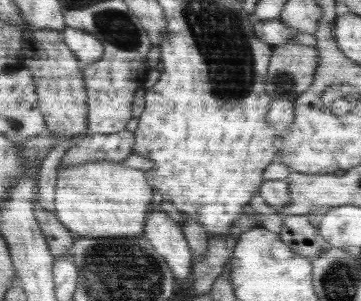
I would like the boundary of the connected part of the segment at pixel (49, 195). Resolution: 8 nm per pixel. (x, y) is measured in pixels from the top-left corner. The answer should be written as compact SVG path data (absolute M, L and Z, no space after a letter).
M75 137L72 141L61 142L57 148L53 148L53 152L49 152L49 156L42 161L38 172L39 190L40 194L38 204L43 206L44 210L50 214L56 214L55 211L55 192L56 180L58 178L58 168L61 163L61 158L65 152L71 149L78 143L80 137Z

